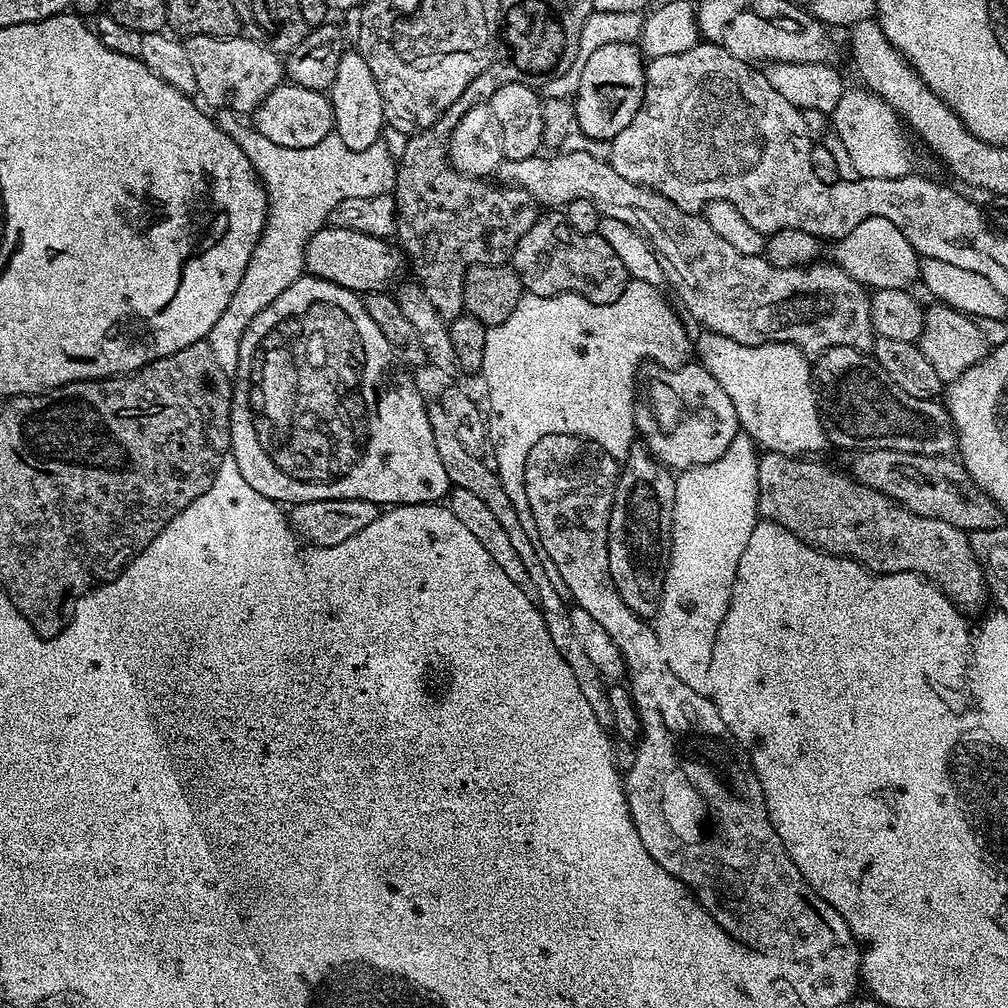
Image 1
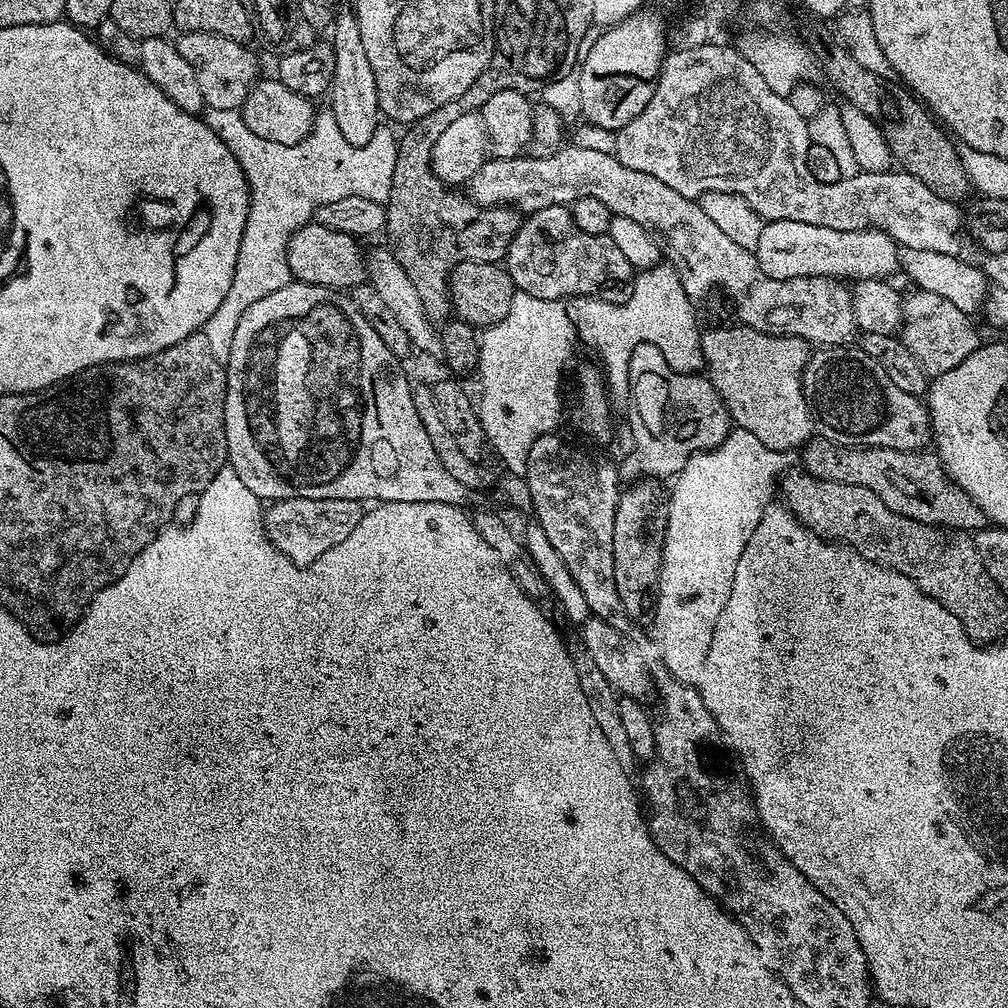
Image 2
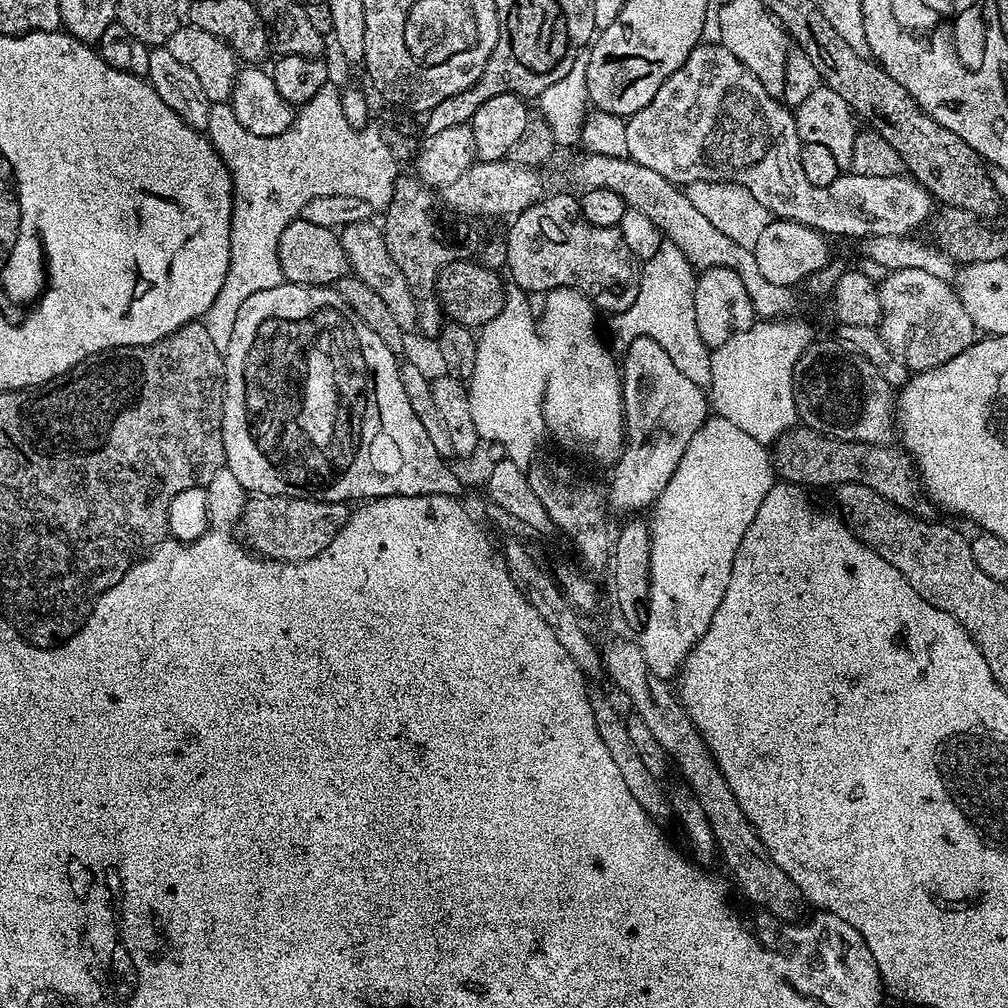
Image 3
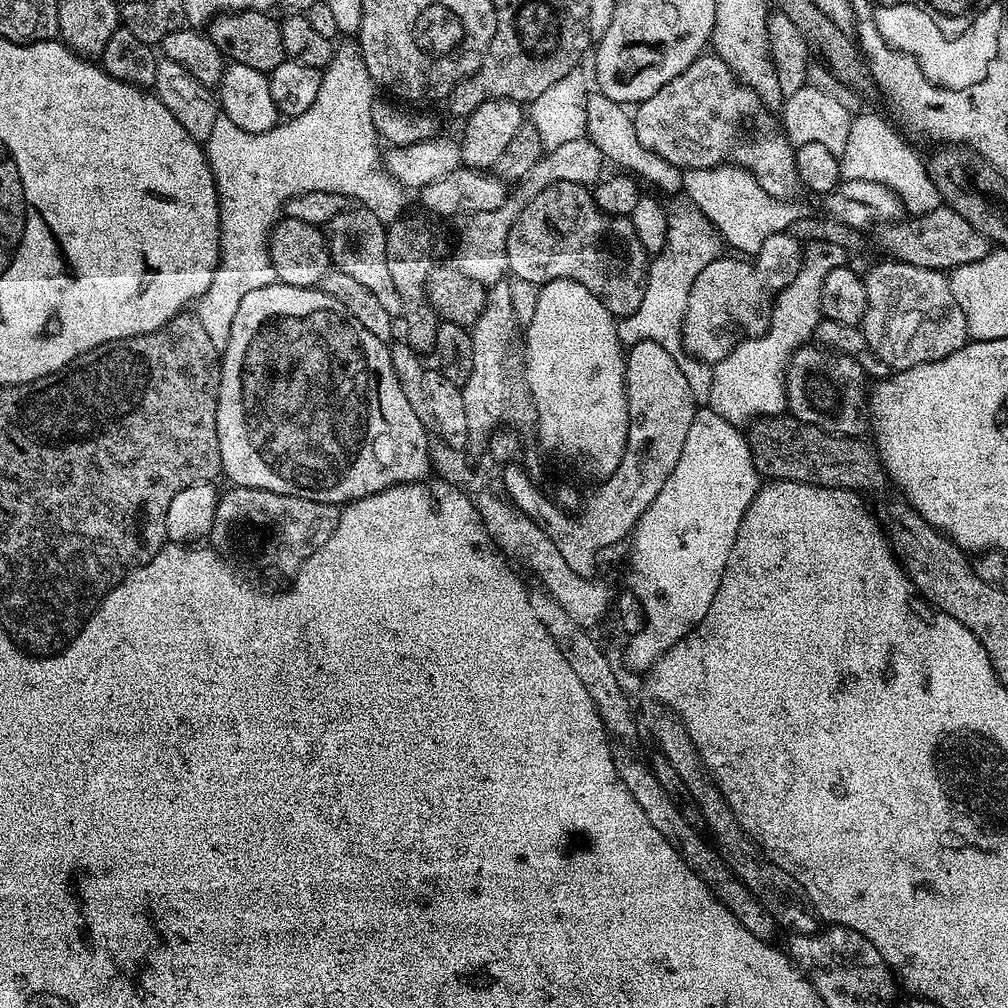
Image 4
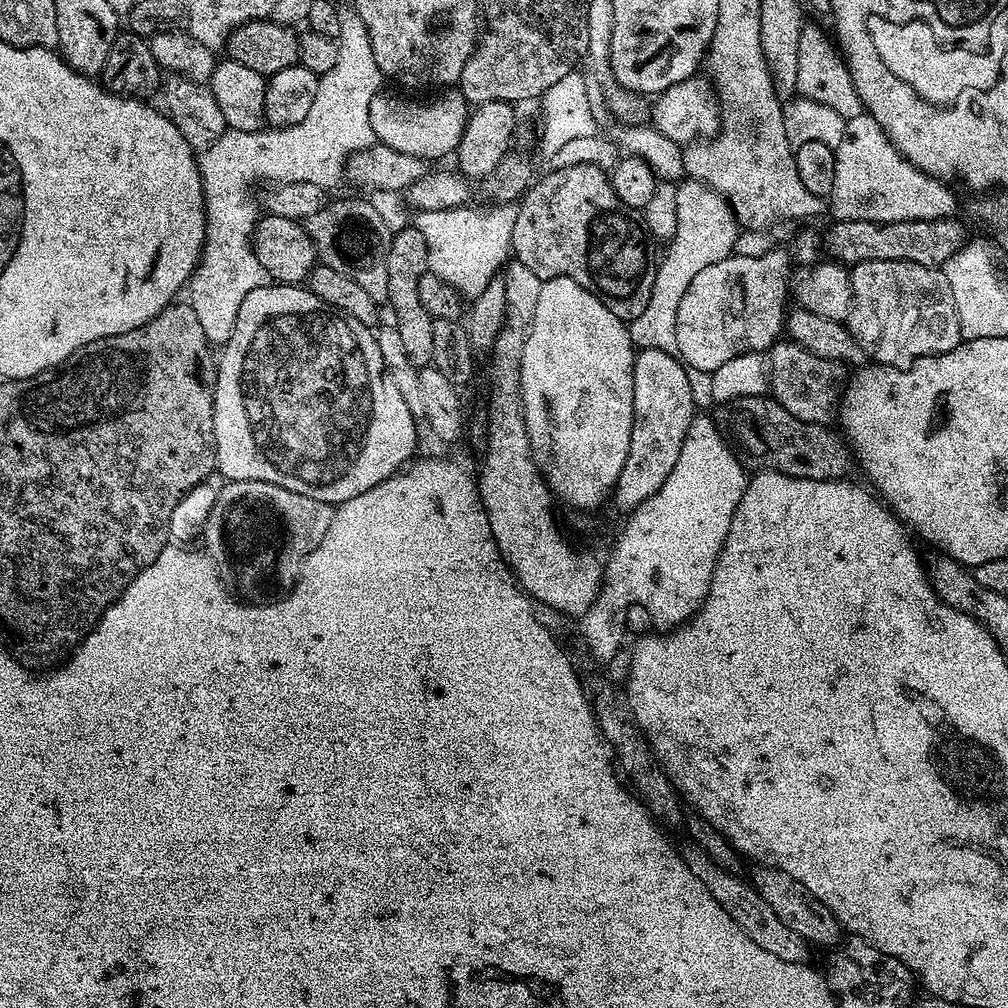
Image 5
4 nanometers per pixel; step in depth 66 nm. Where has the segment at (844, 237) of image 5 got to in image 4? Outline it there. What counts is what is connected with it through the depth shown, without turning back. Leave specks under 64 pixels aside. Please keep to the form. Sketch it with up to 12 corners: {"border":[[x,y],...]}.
{"border":[[947,206],[875,229],[885,257],[944,272],[990,242]]}

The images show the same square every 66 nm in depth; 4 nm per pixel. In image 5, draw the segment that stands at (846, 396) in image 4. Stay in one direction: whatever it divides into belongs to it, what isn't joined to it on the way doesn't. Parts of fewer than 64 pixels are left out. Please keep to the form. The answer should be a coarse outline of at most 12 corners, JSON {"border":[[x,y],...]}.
{"border":[[797,344],[767,353],[771,395],[794,418],[831,425],[845,365]]}

